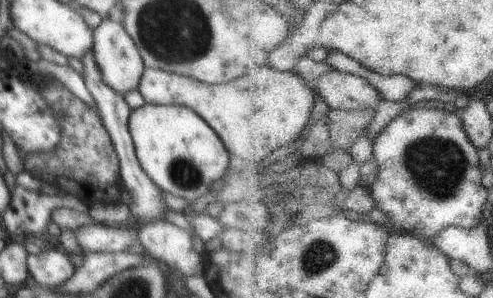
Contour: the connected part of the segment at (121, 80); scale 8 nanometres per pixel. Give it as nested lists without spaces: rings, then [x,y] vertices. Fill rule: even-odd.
[[[109,16],[102,18],[100,24],[94,29],[93,53],[100,75],[102,75],[102,81],[108,87],[122,96],[138,87],[146,68],[136,44],[120,22],[113,21]]]

